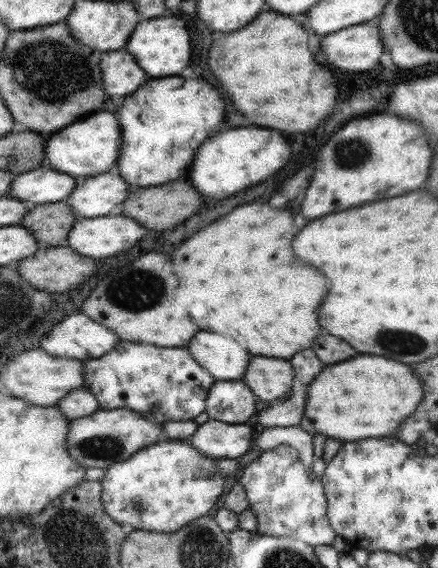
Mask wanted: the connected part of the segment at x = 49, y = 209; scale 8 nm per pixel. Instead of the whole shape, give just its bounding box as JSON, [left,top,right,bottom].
[20,201,77,248]

